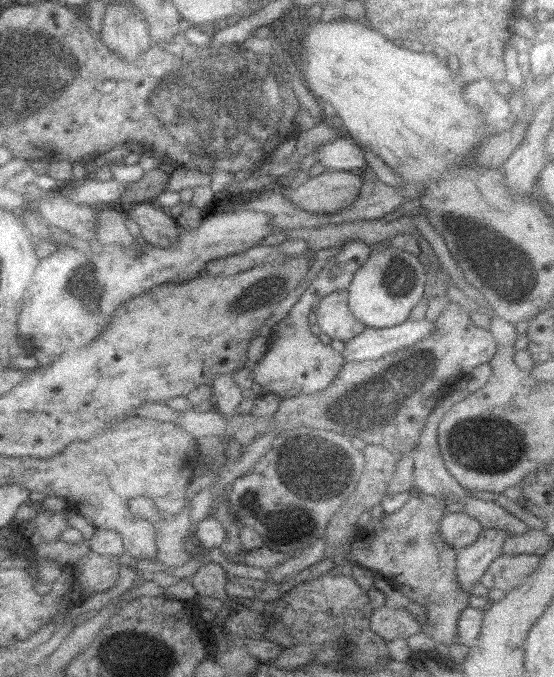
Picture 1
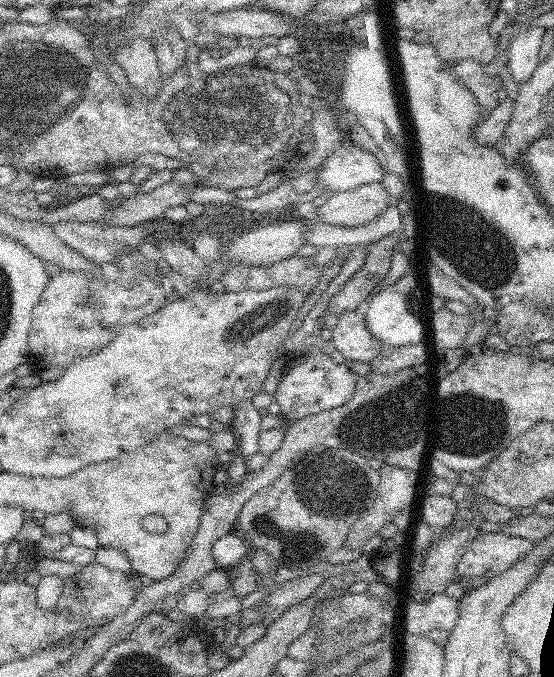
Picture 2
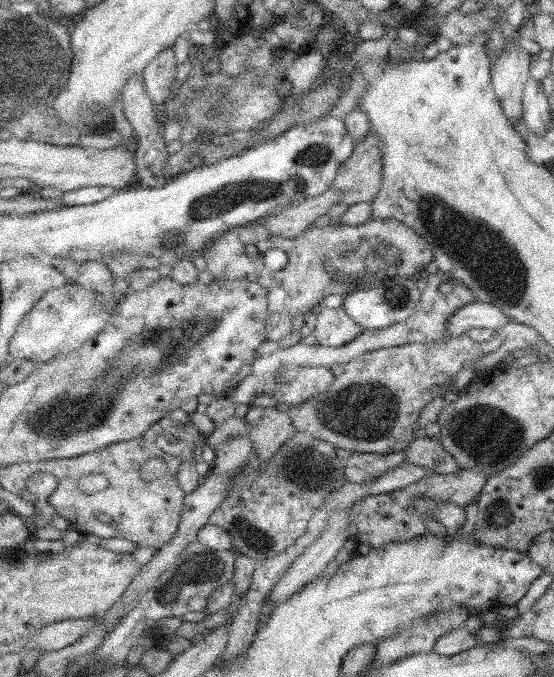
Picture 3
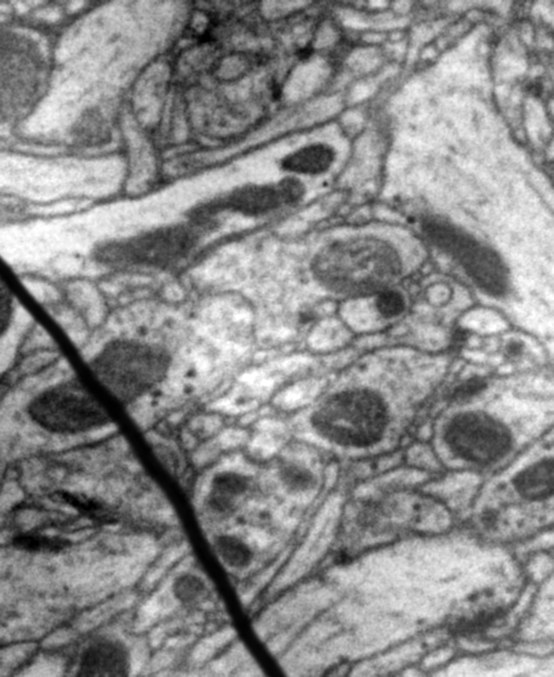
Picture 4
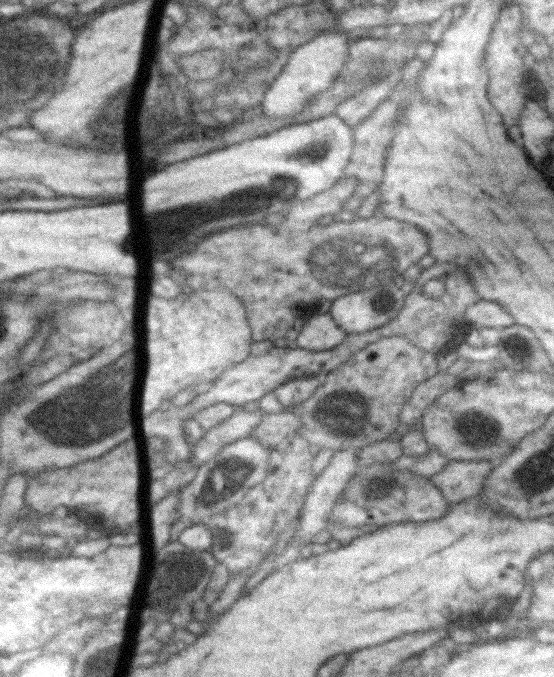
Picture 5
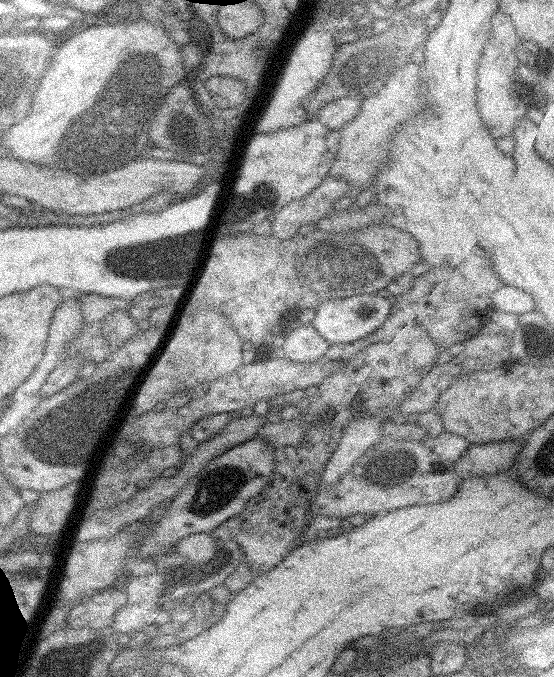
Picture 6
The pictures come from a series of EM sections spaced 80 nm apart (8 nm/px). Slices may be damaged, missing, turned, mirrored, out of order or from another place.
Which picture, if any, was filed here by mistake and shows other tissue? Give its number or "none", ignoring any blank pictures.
none

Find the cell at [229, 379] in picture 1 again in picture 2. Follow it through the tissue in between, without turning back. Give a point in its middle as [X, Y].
[248, 425]

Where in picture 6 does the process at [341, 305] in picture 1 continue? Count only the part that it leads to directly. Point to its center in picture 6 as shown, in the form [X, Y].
[303, 344]

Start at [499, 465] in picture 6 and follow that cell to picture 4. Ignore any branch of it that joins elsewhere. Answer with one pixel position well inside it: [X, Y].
[456, 489]

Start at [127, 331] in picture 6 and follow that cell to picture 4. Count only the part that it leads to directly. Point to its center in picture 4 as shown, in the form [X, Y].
[87, 296]

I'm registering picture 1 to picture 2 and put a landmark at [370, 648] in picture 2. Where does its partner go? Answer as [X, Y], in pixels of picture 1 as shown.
[348, 631]

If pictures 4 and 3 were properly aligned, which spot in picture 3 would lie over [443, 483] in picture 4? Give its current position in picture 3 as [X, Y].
[451, 477]

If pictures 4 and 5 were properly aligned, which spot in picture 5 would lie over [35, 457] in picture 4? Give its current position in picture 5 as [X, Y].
[38, 468]

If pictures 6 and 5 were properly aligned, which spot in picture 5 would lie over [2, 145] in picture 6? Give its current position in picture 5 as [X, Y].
[16, 130]

